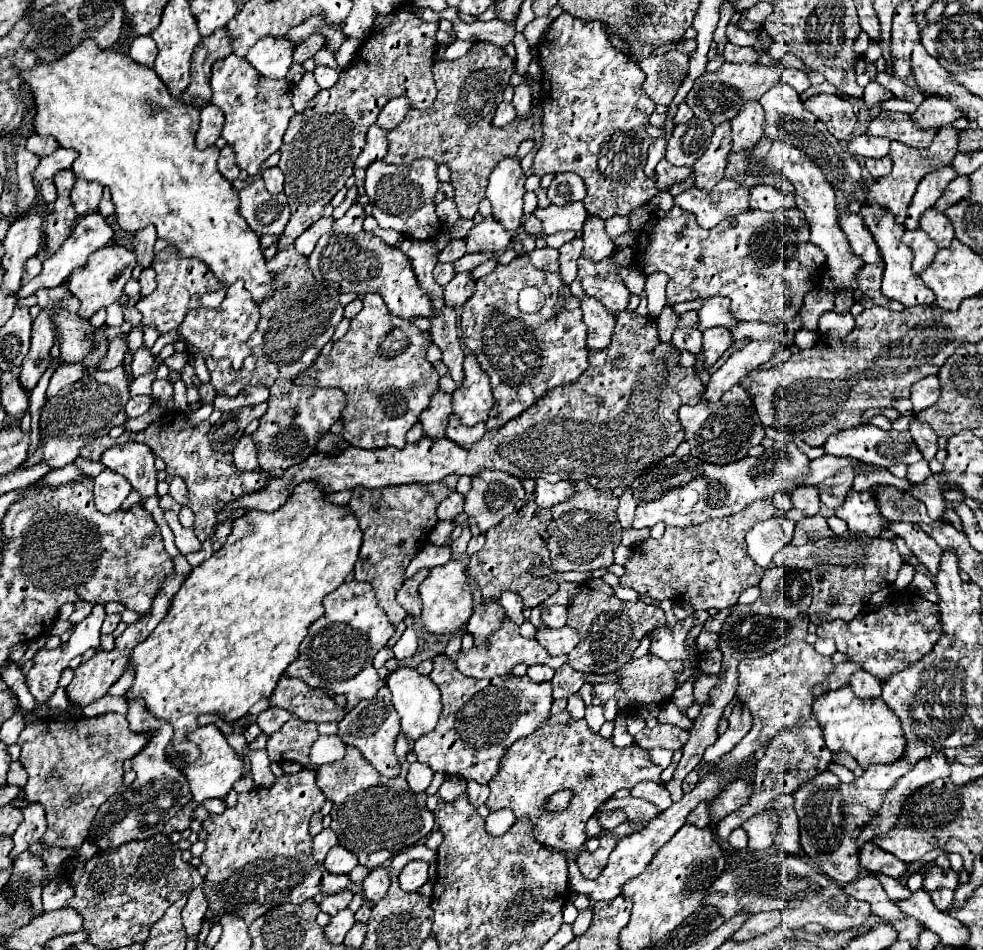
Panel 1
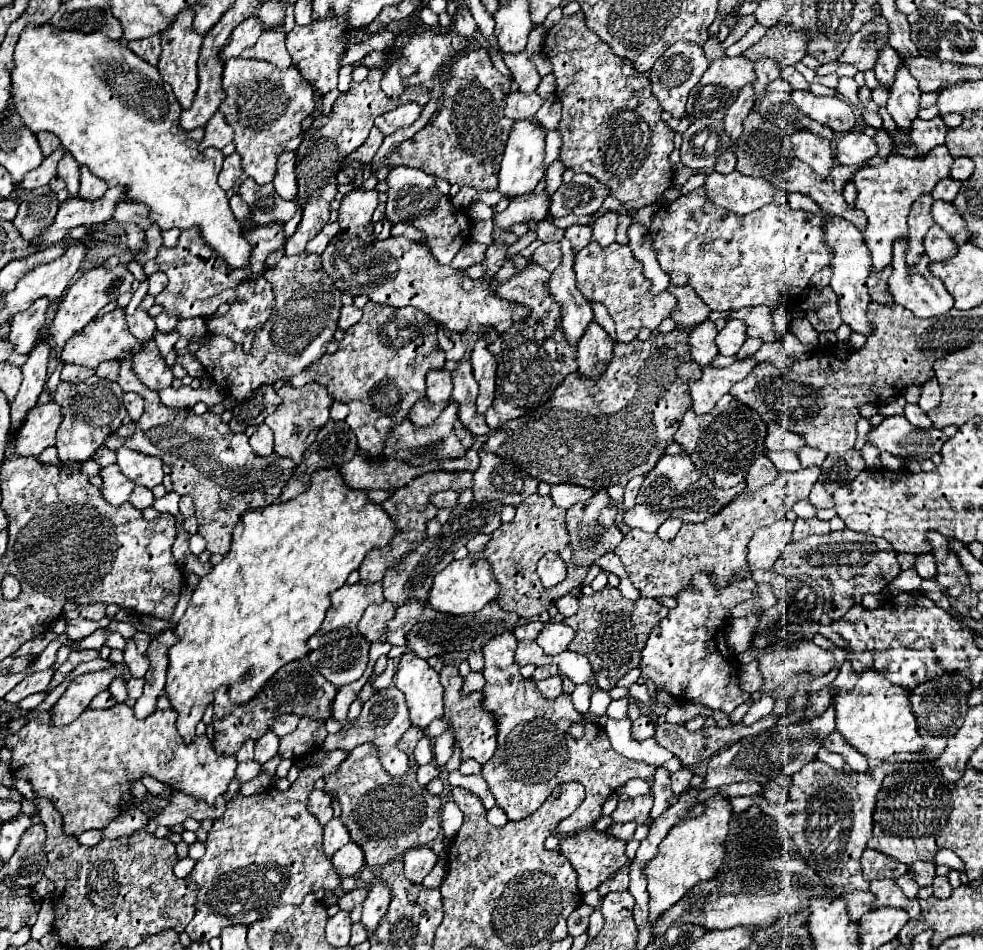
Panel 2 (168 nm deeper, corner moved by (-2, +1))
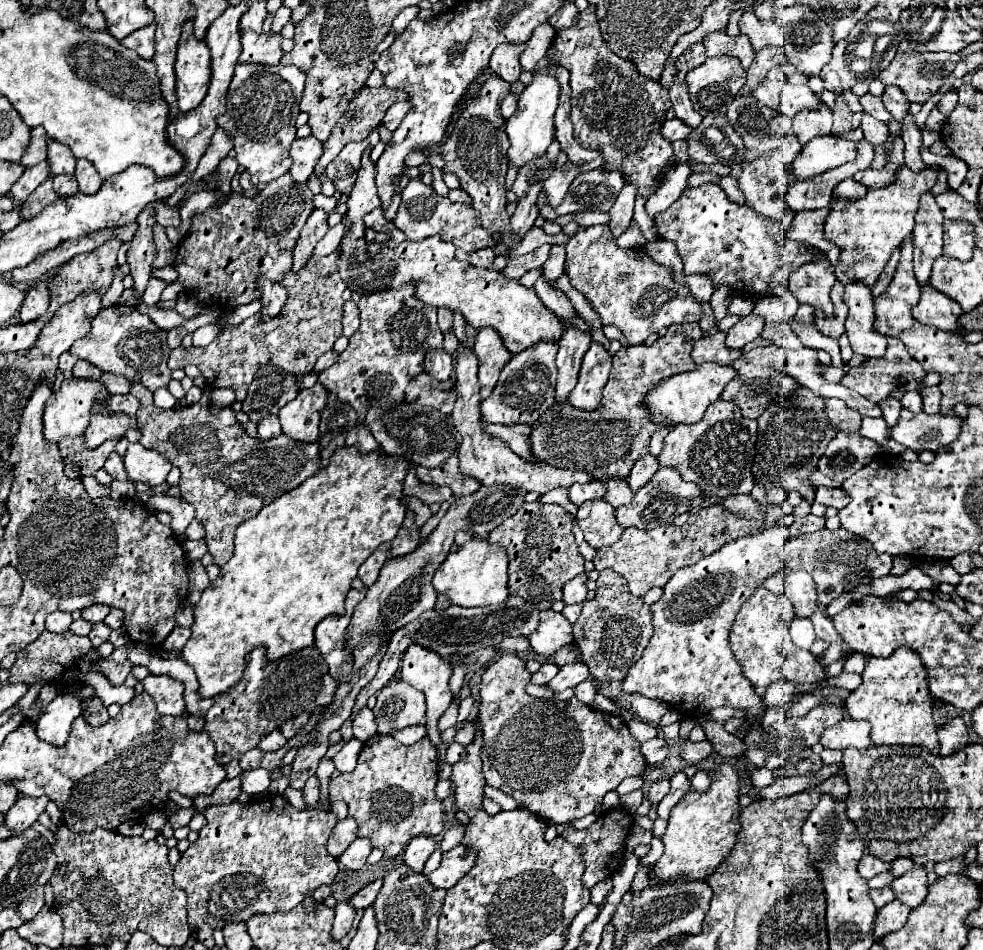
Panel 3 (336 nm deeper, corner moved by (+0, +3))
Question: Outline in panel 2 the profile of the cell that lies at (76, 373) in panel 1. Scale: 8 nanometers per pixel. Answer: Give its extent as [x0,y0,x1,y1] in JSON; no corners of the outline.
[62,364,96,384]

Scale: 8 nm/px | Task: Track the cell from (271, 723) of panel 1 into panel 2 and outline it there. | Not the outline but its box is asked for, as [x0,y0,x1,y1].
[272,714,300,738]

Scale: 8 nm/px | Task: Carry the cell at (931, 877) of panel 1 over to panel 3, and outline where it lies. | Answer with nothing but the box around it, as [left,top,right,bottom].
[892,858,916,876]

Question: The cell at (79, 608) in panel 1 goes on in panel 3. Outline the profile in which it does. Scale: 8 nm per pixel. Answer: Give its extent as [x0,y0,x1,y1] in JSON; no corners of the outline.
[82,604,110,624]

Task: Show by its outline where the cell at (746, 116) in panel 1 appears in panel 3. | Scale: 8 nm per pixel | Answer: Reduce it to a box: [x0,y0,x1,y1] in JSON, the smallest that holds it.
[740,12,782,52]

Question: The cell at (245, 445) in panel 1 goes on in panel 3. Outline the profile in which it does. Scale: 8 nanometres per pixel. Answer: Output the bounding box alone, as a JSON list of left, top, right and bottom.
[258,416,280,440]

